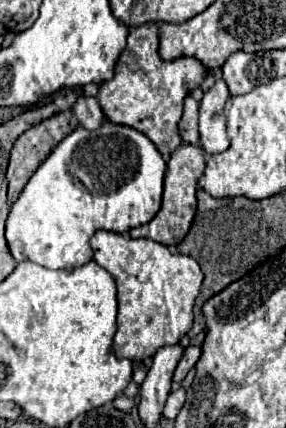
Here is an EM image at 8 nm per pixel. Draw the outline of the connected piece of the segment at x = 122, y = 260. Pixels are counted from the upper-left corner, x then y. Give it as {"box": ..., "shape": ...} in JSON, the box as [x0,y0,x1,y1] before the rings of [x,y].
{"box":[90,231,204,361],"shape":[[[96,231],[90,245],[94,249],[94,261],[114,277],[118,287],[118,331],[114,335],[116,357],[140,361],[144,357],[152,357],[164,345],[176,345],[192,327],[192,307],[204,279],[200,265],[192,257],[174,253],[152,239],[132,239],[114,231]]]}

